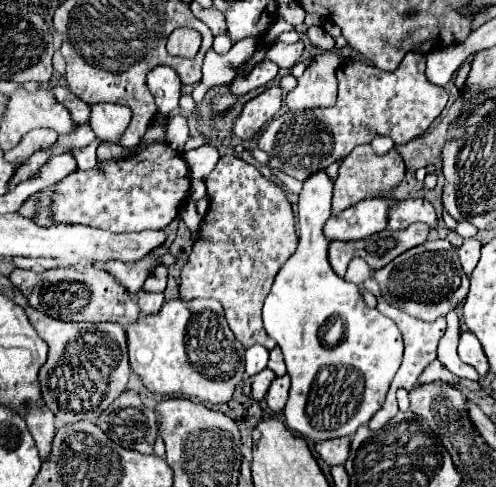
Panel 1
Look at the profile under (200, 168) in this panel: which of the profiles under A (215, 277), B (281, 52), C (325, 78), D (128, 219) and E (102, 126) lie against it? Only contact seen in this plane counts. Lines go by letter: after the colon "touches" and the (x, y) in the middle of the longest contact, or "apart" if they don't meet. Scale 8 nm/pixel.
A: touches (213, 168)
B: apart
C: apart
D: touches (186, 165)
E: apart

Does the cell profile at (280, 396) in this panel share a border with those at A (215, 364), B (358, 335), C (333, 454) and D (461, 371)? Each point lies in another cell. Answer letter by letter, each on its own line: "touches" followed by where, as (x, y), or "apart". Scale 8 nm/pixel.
A: apart
B: touches (288, 392)
C: apart
D: apart

